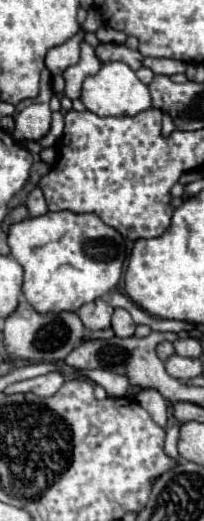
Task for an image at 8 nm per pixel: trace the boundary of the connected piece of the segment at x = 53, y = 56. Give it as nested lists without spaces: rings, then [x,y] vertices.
[[[79,30],[73,38],[69,38],[67,42],[51,48],[45,56],[45,66],[49,68],[49,72],[53,76],[57,74],[63,74],[69,66],[77,64],[79,62],[79,48],[81,48],[81,42],[83,42],[83,32]]]

